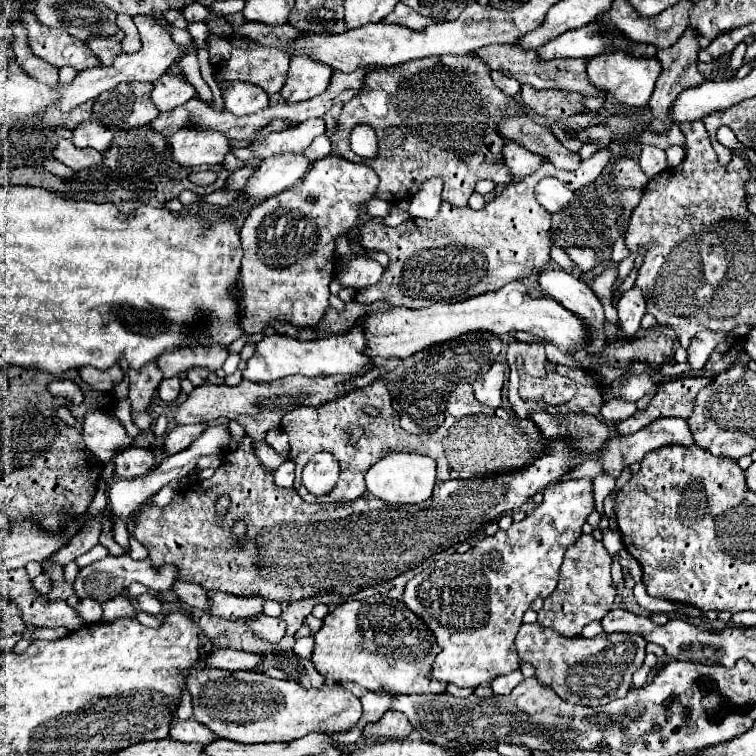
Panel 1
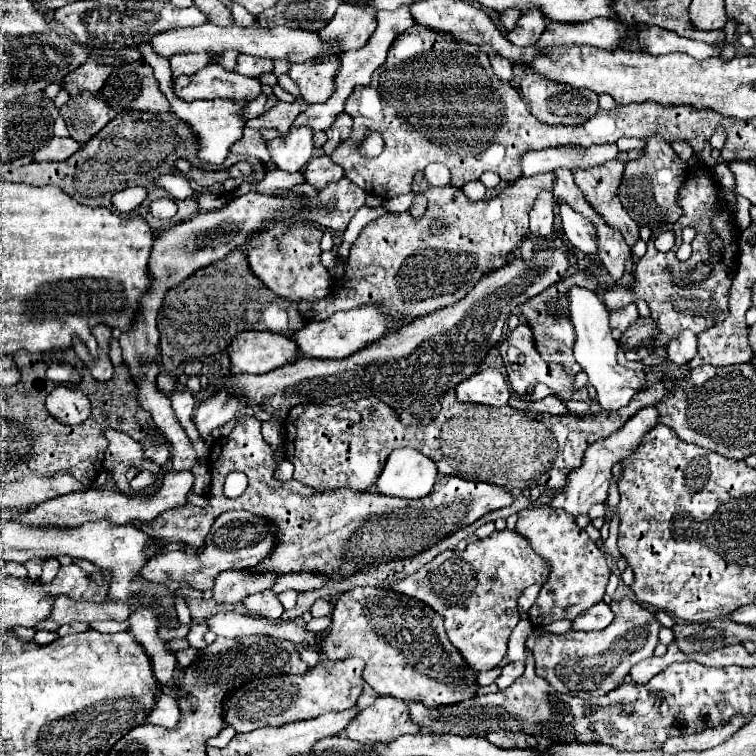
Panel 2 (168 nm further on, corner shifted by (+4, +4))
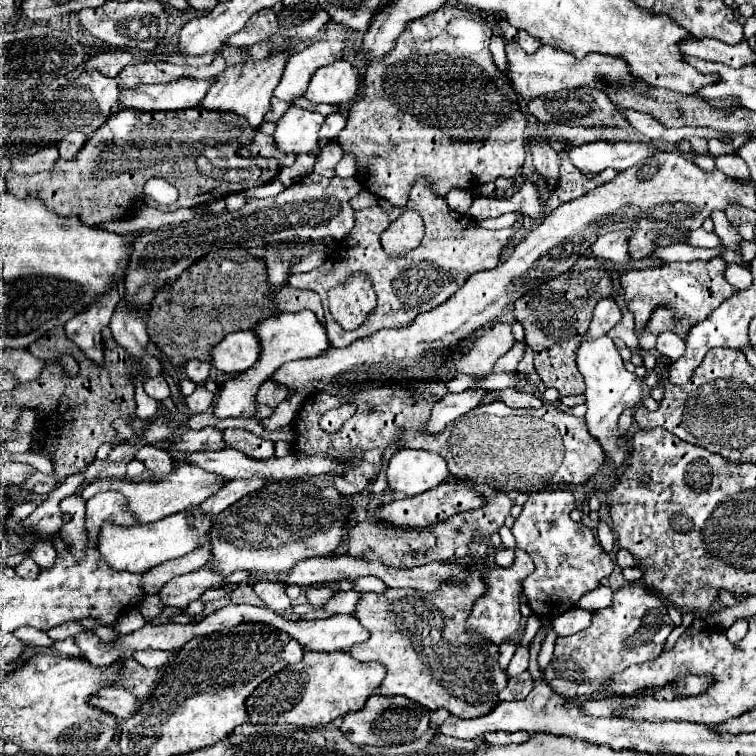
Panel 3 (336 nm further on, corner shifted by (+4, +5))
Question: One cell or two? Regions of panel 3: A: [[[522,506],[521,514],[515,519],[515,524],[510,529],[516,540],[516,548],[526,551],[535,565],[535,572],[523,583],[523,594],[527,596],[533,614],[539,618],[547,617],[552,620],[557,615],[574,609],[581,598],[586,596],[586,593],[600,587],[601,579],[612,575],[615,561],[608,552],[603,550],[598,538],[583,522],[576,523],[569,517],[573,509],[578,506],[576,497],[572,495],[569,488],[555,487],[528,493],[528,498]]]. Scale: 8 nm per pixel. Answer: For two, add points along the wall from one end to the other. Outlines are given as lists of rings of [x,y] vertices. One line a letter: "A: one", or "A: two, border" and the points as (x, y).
A: one

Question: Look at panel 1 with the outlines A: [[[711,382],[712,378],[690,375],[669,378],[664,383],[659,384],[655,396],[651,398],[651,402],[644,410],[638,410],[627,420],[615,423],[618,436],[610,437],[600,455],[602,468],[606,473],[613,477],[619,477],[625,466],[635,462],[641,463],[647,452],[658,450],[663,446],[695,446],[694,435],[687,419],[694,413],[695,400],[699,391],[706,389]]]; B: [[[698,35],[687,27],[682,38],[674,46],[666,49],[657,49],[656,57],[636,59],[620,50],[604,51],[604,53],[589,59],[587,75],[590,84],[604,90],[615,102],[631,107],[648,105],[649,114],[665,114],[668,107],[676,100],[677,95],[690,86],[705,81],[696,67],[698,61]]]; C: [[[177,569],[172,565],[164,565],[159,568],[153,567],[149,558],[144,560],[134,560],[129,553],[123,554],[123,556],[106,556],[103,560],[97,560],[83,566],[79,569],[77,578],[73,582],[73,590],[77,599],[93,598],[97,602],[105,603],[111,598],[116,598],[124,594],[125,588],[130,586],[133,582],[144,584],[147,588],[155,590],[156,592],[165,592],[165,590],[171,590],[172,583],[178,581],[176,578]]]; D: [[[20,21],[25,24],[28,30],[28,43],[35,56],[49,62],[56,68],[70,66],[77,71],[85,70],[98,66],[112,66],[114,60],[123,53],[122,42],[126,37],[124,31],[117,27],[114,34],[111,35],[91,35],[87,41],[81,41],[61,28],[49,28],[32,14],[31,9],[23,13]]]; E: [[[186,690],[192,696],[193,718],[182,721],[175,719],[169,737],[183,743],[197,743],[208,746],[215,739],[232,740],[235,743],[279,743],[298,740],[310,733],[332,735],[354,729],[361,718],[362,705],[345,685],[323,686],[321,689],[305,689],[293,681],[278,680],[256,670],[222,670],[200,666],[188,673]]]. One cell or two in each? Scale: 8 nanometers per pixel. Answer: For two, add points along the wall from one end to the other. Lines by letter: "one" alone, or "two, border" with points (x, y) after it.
A: two, border (686, 419), (678, 416), (657, 417), (633, 433), (627, 435), (620, 434), (618, 436)
B: two, border (656, 57), (662, 70), (650, 93), (648, 104)
C: one
D: two, border (86, 41), (86, 45), (101, 64)
E: two, border (193, 718), (206, 725), (216, 738)

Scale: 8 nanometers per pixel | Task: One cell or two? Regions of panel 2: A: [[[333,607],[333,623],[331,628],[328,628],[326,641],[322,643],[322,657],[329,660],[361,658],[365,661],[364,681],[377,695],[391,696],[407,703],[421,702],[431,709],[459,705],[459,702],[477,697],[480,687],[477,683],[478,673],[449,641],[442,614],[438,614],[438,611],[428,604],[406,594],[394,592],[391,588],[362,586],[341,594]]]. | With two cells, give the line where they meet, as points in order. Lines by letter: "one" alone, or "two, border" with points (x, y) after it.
A: one

